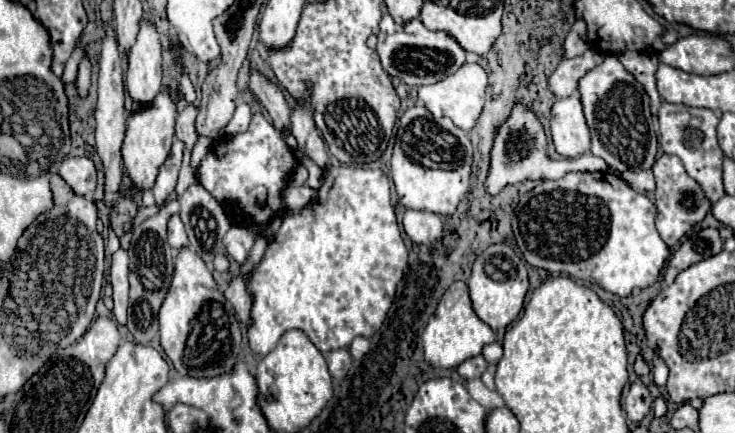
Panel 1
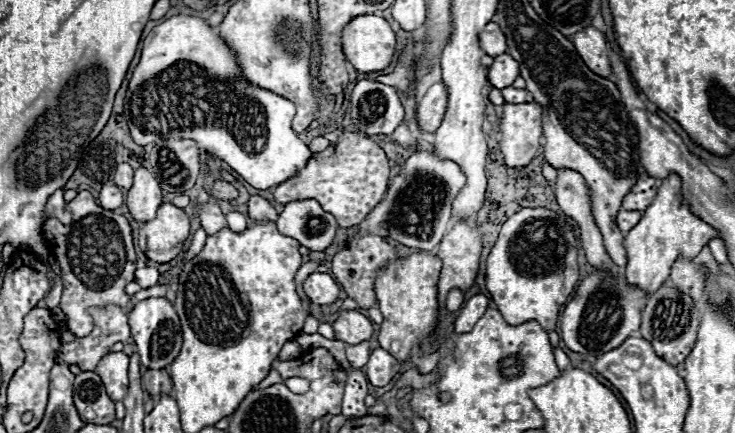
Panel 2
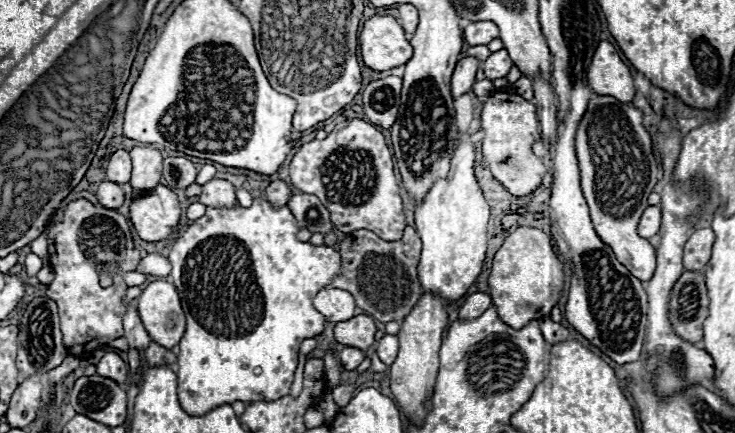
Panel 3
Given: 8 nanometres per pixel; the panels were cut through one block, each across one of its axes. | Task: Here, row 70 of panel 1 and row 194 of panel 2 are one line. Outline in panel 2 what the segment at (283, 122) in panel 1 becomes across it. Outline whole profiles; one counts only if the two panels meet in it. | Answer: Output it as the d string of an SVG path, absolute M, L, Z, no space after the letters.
M252 194L250 202L248 202L248 214L250 218L258 220L258 222L266 222L266 220L278 220L278 212L276 208L262 196Z

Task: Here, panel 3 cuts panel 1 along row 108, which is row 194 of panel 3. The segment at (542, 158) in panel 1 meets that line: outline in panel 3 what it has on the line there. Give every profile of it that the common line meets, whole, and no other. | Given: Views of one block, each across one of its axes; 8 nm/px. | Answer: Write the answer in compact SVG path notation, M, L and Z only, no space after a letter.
M494 92L482 110L482 154L492 172L492 176L512 194L512 196L528 196L532 194L546 174L546 166L542 158L532 152L532 144L540 138L540 124L536 116L536 106L524 100L518 94Z

